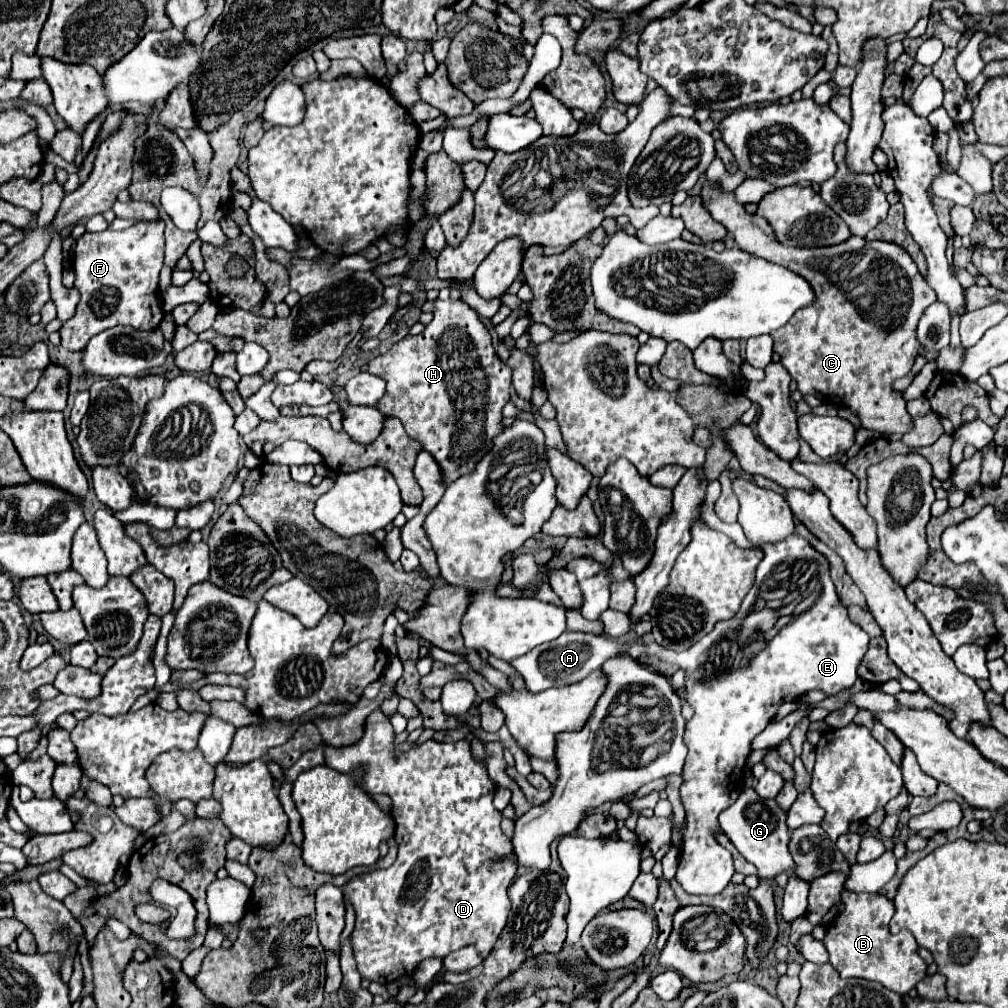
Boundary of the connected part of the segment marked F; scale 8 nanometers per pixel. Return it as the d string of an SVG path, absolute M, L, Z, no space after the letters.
M161 220L155 222L135 222L133 226L125 230L103 230L103 232L85 232L81 238L77 238L75 248L75 260L73 260L73 272L77 276L75 288L81 292L81 302L77 306L77 312L71 320L63 324L61 332L61 346L71 350L83 350L93 338L93 334L99 334L101 330L109 330L113 326L133 326L135 330L155 330L159 322L163 320L163 310L159 306L159 272L163 268L163 252L165 252L165 240L163 240L163 228L165 224Z

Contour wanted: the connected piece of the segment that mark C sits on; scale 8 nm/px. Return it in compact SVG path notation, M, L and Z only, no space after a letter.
M705 180L701 198L709 214L721 222L735 238L737 246L757 258L765 258L767 262L785 266L793 270L795 274L801 274L813 286L813 292L817 294L817 302L813 306L797 310L793 318L787 322L785 328L773 330L773 350L781 356L781 364L787 368L793 380L797 380L797 390L805 394L817 396L821 402L831 404L843 404L859 414L863 428L873 432L907 432L913 428L913 418L907 414L905 400L899 392L893 392L891 384L907 376L915 356L919 356L921 344L917 342L915 330L921 314L927 306L931 306L937 300L937 294L933 294L933 288L925 282L925 278L919 274L915 262L911 256L897 244L881 242L881 240L865 240L861 236L853 236L847 242L827 246L827 248L793 248L783 246L777 242L773 228L765 218L759 218L755 214L749 214L745 210L745 204L735 200L735 192L723 192L715 182Z

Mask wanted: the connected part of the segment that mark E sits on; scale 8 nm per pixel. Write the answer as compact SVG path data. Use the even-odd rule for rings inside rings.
M797 534L759 548L763 551L763 560L757 566L757 580L745 596L735 620L719 622L713 632L685 652L663 650L659 644L637 644L641 658L655 656L685 670L687 702L695 710L683 736L689 748L681 786L687 830L675 876L687 894L721 894L735 872L733 856L717 844L715 832L719 830L717 816L737 800L743 788L743 768L751 754L751 740L765 730L783 702L799 700L799 696L809 690L821 690L825 696L849 690L857 680L857 666L869 648L867 632L849 620L847 608L841 606L837 598L829 578L829 562L823 554ZM757 598L773 598L775 610L791 610L789 622L781 626L775 638L769 640L747 666L725 666L725 660L713 658L711 650L727 640L727 630L735 628L737 620L743 620L753 610Z

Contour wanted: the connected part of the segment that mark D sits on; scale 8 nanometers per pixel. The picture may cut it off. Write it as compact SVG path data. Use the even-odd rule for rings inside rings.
M375 710L369 718L367 718L367 724L365 724L365 734L363 738L353 744L353 746L345 746L345 748L331 748L331 746L325 746L325 762L329 768L333 770L339 770L339 772L353 772L353 770L363 770L361 774L361 788L365 788L367 792L371 794L387 794L391 800L393 800L393 808L391 808L391 816L395 820L395 840L399 844L399 854L397 854L397 860L385 868L385 870L375 870L375 872L369 872L369 874L361 874L361 876L355 876L353 880L349 880L343 888L345 892L345 898L353 904L355 908L355 914L357 914L357 920L355 920L355 930L353 930L353 950L355 950L355 960L357 960L357 970L363 978L369 978L371 982L379 982L379 984L389 984L393 980L399 980L407 974L413 974L413 970L419 966L421 960L425 958L431 958L431 956L439 956L439 958L445 958L449 952L455 952L463 946L477 946L479 954L483 958L487 958L489 950L493 948L493 944L497 942L501 930L505 928L507 924L507 916L509 916L509 910L511 910L511 902L509 902L509 896L507 896L507 888L511 884L511 880L515 878L517 874L517 868L495 868L497 864L497 858L513 858L513 844L507 836L503 836L501 832L501 812L493 806L493 794L495 794L495 784L493 780L487 776L485 772L485 764L477 762L471 754L471 746L467 740L459 740L455 744L441 744L441 742L435 742L435 740L427 740L425 744L421 744L419 748L411 748L409 752L401 754L399 758L395 758L395 734L393 734L393 728L389 724L389 720L385 718L385 714L381 710Z

